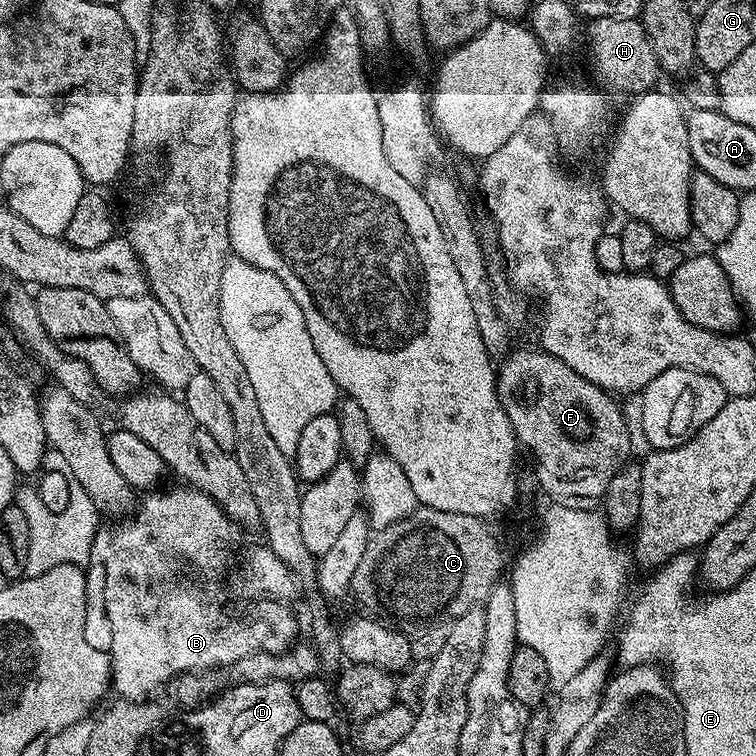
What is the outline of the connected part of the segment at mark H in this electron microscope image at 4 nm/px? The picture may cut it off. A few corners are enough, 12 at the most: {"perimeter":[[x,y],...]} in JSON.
{"perimeter":[[639,19],[587,25],[592,68],[616,92],[657,87],[662,69]]}

